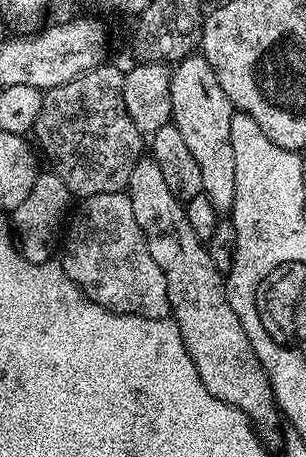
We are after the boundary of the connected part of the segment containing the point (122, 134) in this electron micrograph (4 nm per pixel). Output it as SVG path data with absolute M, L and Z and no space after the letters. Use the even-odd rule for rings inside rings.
M103 63L72 79L72 83L60 83L60 87L52 87L42 94L40 115L34 124L32 137L37 148L41 152L43 149L52 163L51 172L62 179L73 198L123 192L130 184L132 167L144 156L144 135L138 130L136 123L132 123L124 107L123 87L123 70Z

